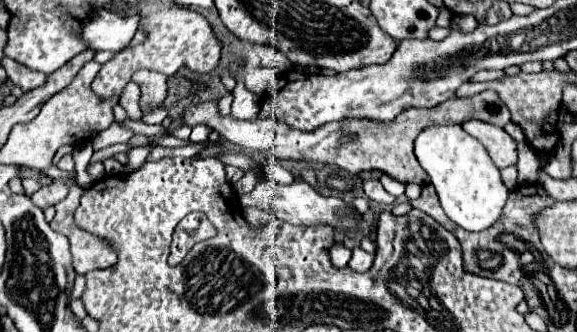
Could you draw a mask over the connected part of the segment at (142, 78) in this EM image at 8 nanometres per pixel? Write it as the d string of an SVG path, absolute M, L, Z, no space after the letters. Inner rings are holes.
M142 69L142 71L136 71L132 75L132 81L138 83L140 93L142 93L140 95L140 109L142 109L142 113L148 113L154 107L164 103L168 87L166 87L166 77L162 73Z

